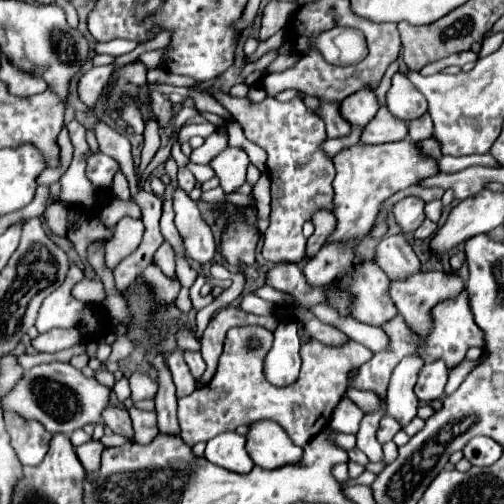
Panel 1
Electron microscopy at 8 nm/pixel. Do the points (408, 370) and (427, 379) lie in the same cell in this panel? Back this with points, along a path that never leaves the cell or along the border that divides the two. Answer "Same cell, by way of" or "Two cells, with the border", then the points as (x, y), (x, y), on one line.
Two cells, with the border (420, 404), (420, 401), (418, 400), (416, 393), (414, 392), (414, 388), (418, 379), (418, 374), (421, 372), (421, 369), (424, 367), (425, 363)

